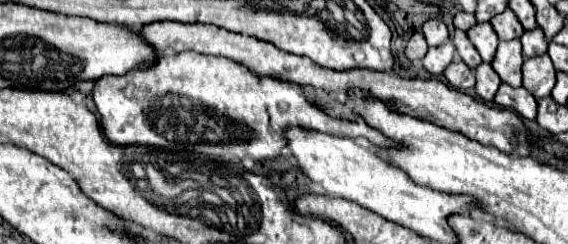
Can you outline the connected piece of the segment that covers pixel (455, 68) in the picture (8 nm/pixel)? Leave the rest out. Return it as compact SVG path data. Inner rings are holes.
M460 59L452 61L452 63L446 67L444 77L446 77L446 81L448 81L454 89L458 89L458 91L466 91L466 89L474 87L474 71L472 71L468 65L464 65Z

